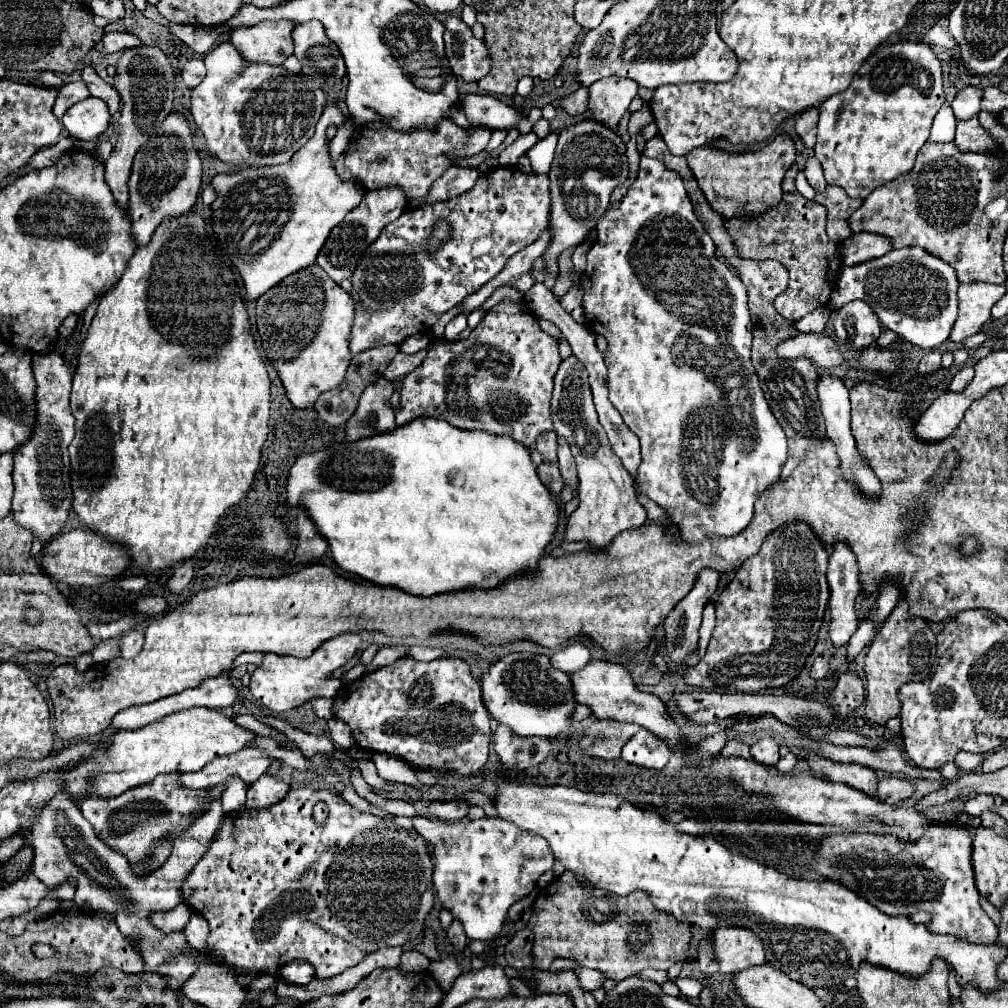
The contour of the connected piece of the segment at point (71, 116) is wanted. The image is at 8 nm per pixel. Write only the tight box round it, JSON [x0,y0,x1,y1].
[62,96,110,142]

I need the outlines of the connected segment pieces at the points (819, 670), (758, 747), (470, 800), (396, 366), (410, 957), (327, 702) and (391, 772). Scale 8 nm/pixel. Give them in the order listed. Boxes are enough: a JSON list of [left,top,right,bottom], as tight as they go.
[[810,656,830,680],[752,736,780,766],[462,791,498,817],[384,348,428,380],[398,950,430,972],[310,698,332,722],[371,753,428,790]]

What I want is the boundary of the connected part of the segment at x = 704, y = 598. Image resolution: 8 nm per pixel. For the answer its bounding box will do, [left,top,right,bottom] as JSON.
[664,570,720,672]

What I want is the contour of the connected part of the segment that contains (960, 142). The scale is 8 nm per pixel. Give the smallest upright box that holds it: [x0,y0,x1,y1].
[954,116,1000,154]

